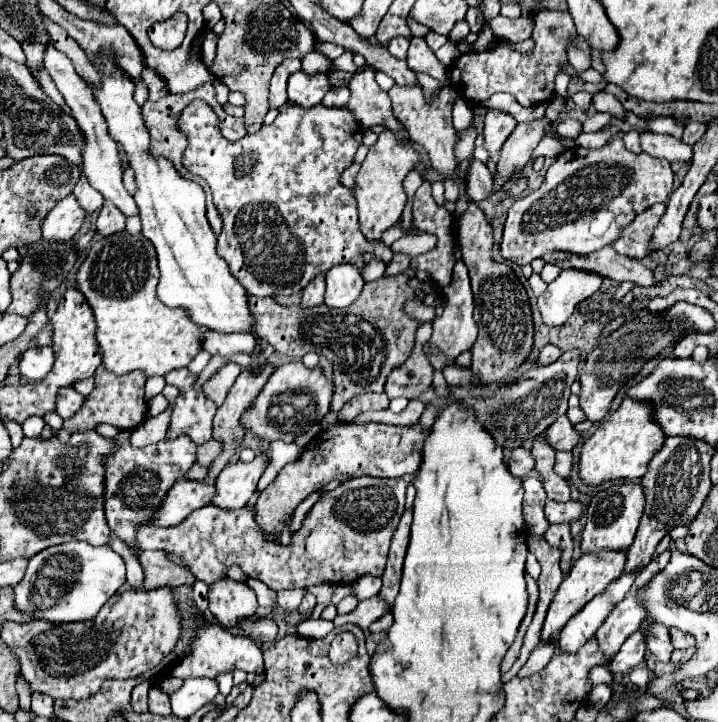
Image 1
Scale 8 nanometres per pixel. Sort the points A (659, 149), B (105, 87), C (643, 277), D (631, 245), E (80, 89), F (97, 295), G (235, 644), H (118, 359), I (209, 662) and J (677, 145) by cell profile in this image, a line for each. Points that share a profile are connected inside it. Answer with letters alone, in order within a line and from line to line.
A J
B
C
D
E
F H
G I

